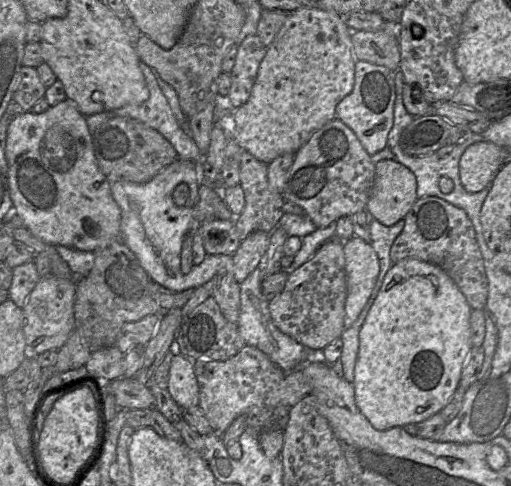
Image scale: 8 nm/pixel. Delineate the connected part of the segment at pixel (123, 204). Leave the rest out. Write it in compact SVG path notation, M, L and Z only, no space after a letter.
M169 164L146 183L137 184L129 181L114 181L110 182L110 189L114 200L121 210L121 241L134 253L139 264L152 281L171 291L182 292L185 290L194 290L210 282L219 271L229 269L231 256L206 254L202 263L194 265L188 274L181 272L180 255L182 242L187 234L193 233L196 230L197 222L194 219L194 211L192 208L185 206L178 207L173 202L172 193L174 188L181 181L184 181L183 179L178 180L175 170L176 168L171 168L171 164Z

